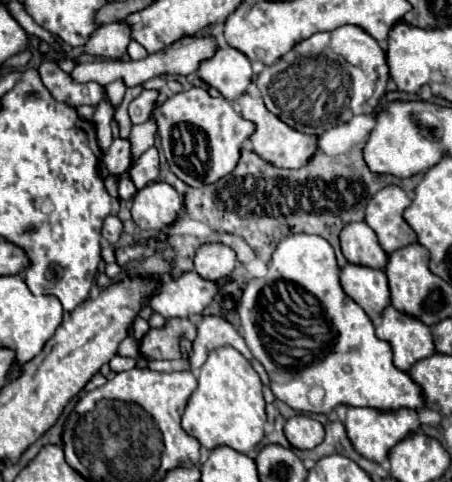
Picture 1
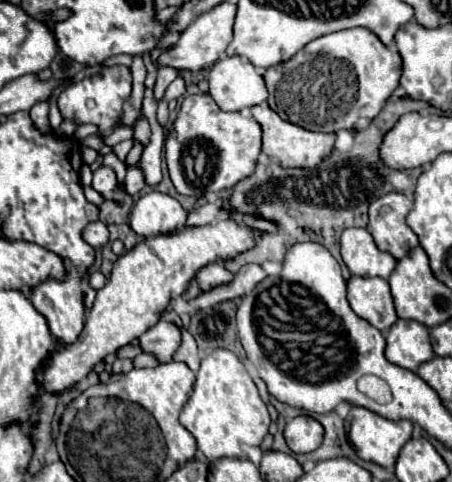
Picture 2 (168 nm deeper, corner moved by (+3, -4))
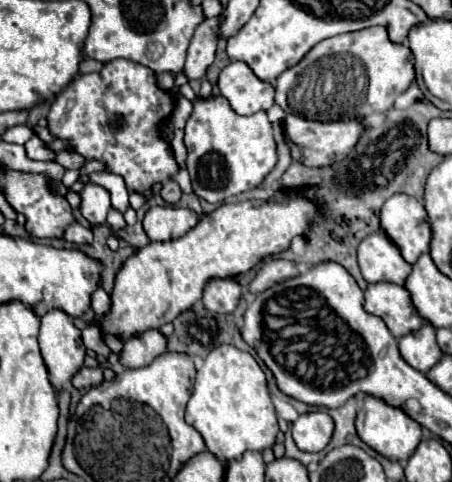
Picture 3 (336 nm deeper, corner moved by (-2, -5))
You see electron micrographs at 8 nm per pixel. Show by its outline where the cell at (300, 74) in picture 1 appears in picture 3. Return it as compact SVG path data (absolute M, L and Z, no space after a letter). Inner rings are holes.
M368 27L336 35L314 45L304 59L286 69L276 81L276 105L286 113L310 121L364 121L372 113L384 113L394 99L414 81L412 51L388 39L384 27Z

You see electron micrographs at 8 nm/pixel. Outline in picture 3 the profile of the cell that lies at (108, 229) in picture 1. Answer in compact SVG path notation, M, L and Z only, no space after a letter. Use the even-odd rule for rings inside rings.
M74 223L66 229L64 239L70 243L78 243L78 245L90 245L94 241L94 233L90 227L84 227L80 223Z

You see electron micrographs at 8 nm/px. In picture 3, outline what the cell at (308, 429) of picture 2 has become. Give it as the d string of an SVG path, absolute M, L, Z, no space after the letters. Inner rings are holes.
M326 411L304 413L292 423L292 437L296 445L308 453L322 451L330 443L332 431L334 421Z

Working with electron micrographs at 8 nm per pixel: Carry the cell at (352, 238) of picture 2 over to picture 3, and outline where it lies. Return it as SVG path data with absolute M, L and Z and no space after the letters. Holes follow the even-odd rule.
M372 233L360 243L358 265L368 283L390 281L402 285L412 271L398 247L384 233Z

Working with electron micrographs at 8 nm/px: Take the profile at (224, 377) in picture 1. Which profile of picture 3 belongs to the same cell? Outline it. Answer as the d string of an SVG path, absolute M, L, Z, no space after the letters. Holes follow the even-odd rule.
M234 345L212 349L204 359L204 367L196 375L192 397L186 405L186 423L202 435L208 451L222 463L240 459L244 451L272 447L280 427L268 395L264 371L256 359Z

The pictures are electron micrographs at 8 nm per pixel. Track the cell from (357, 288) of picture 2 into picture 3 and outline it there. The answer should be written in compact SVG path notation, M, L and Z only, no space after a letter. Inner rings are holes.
M386 281L366 287L364 309L370 315L380 317L396 339L420 329L426 323L416 315L408 291L400 285Z

